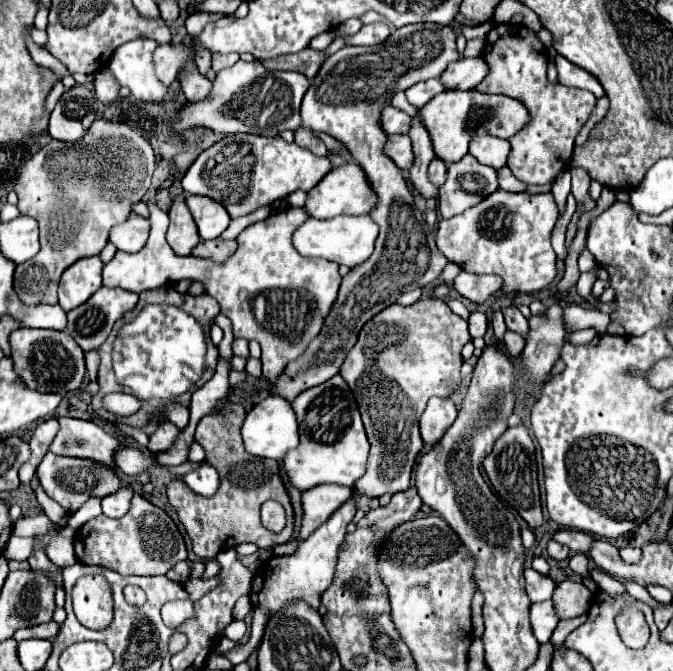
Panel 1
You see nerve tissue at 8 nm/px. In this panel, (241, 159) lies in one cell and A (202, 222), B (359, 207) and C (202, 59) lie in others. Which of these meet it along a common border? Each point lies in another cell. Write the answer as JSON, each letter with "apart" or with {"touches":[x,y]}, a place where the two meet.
{"A":{"touches":[214,200]},"B":{"touches":[322,178]},"C":"apart"}

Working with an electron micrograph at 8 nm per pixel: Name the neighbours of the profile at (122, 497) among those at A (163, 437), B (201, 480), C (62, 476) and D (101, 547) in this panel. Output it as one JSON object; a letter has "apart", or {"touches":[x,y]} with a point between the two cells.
{"A":"apart","B":"apart","C":{"touches":[115,491]},"D":{"touches":[121,516]}}

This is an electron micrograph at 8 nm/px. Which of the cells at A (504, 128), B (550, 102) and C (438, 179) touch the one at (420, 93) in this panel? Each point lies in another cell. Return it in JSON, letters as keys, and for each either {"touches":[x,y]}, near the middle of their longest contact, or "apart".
{"A":{"touches":[432,98]},"B":"apart","C":"apart"}

